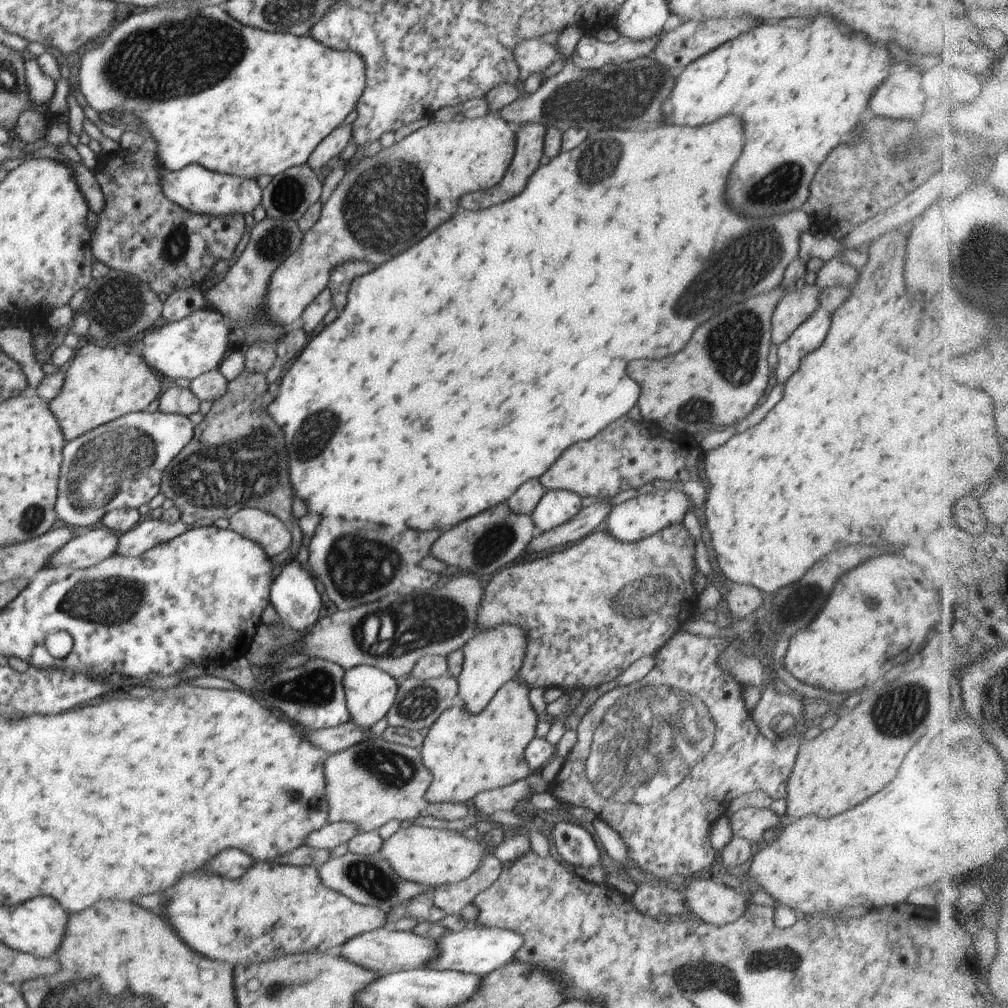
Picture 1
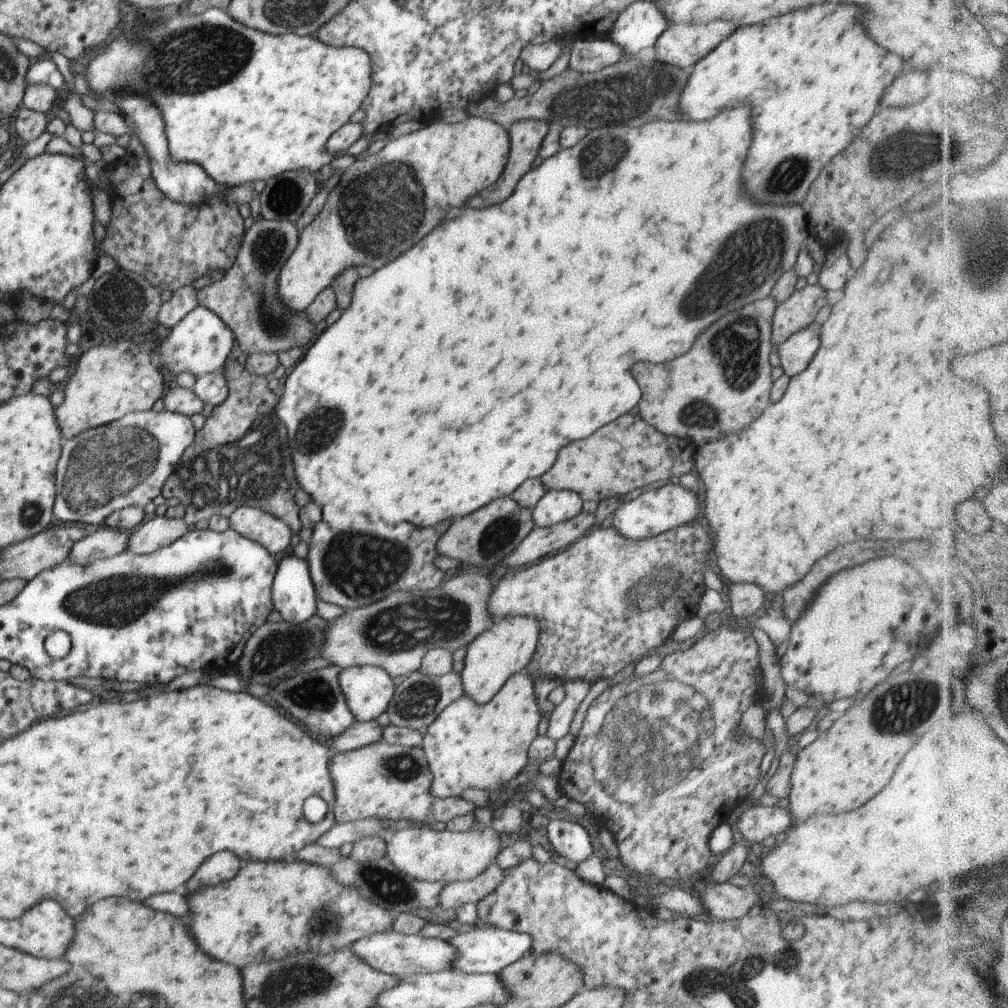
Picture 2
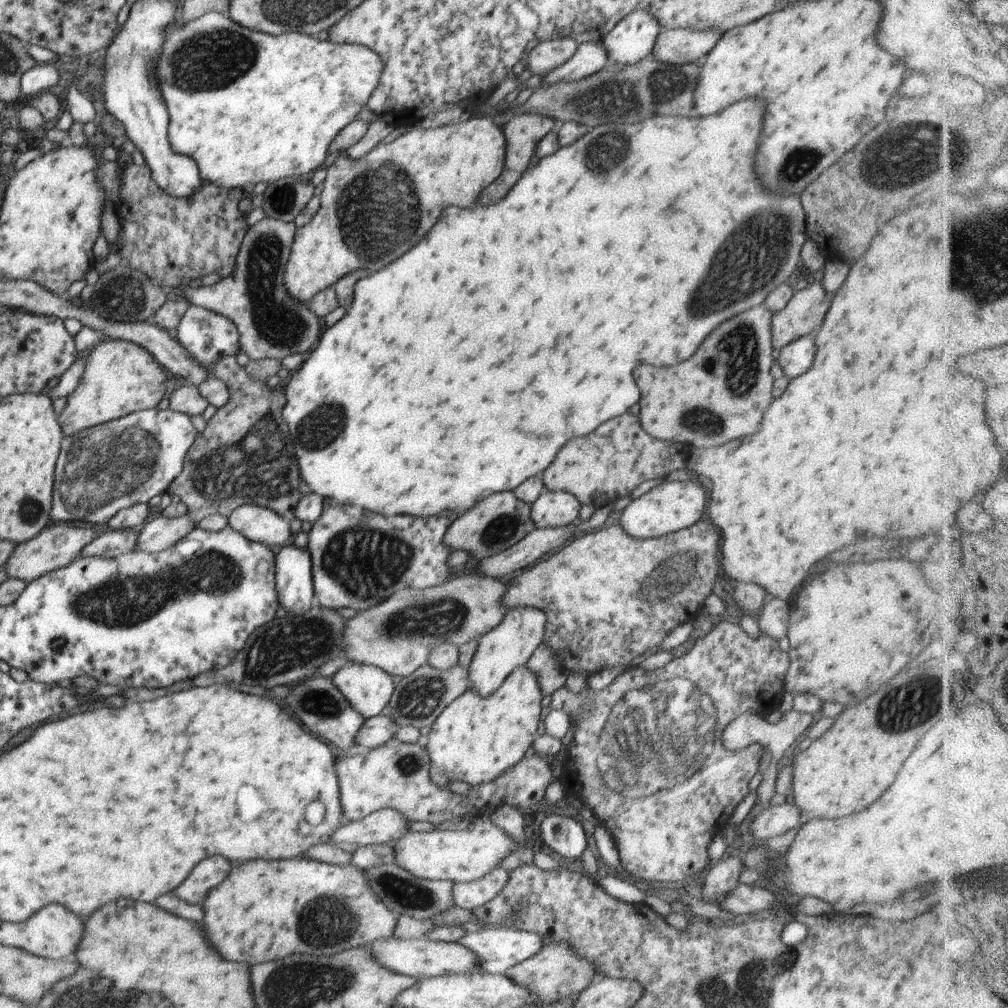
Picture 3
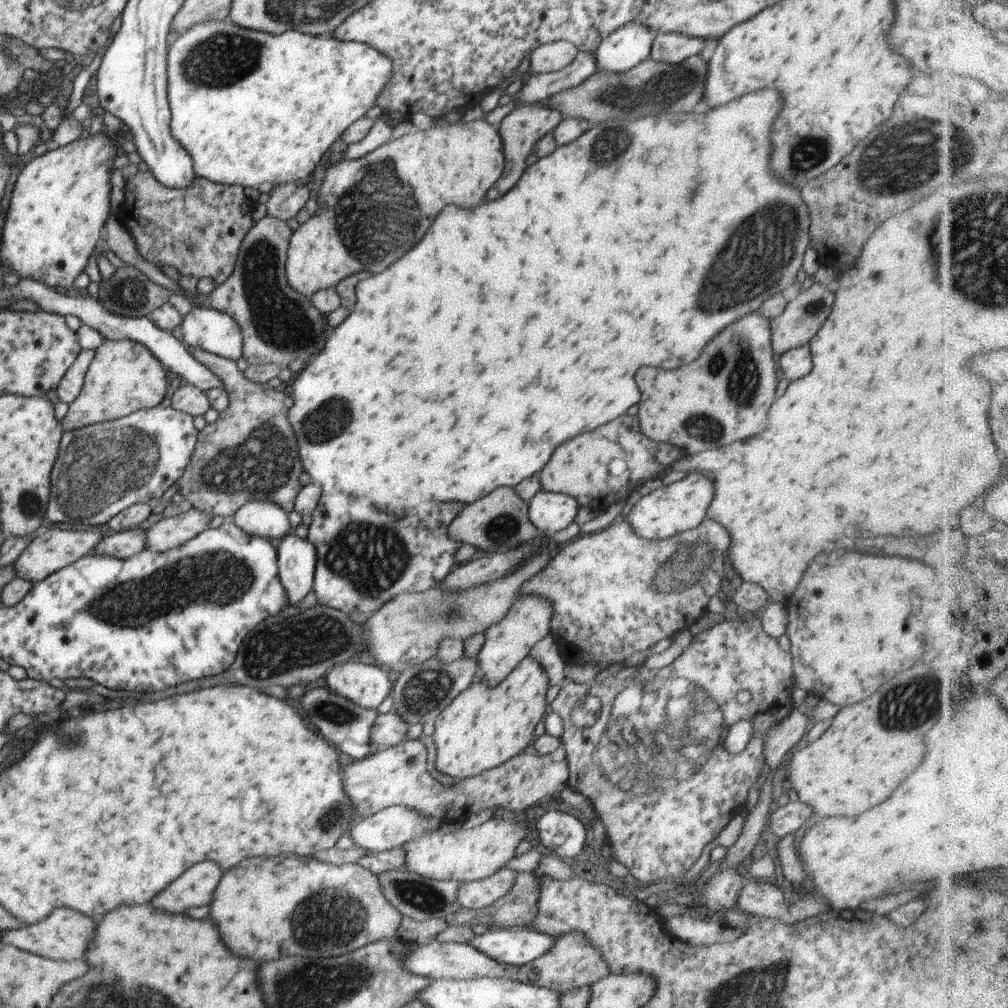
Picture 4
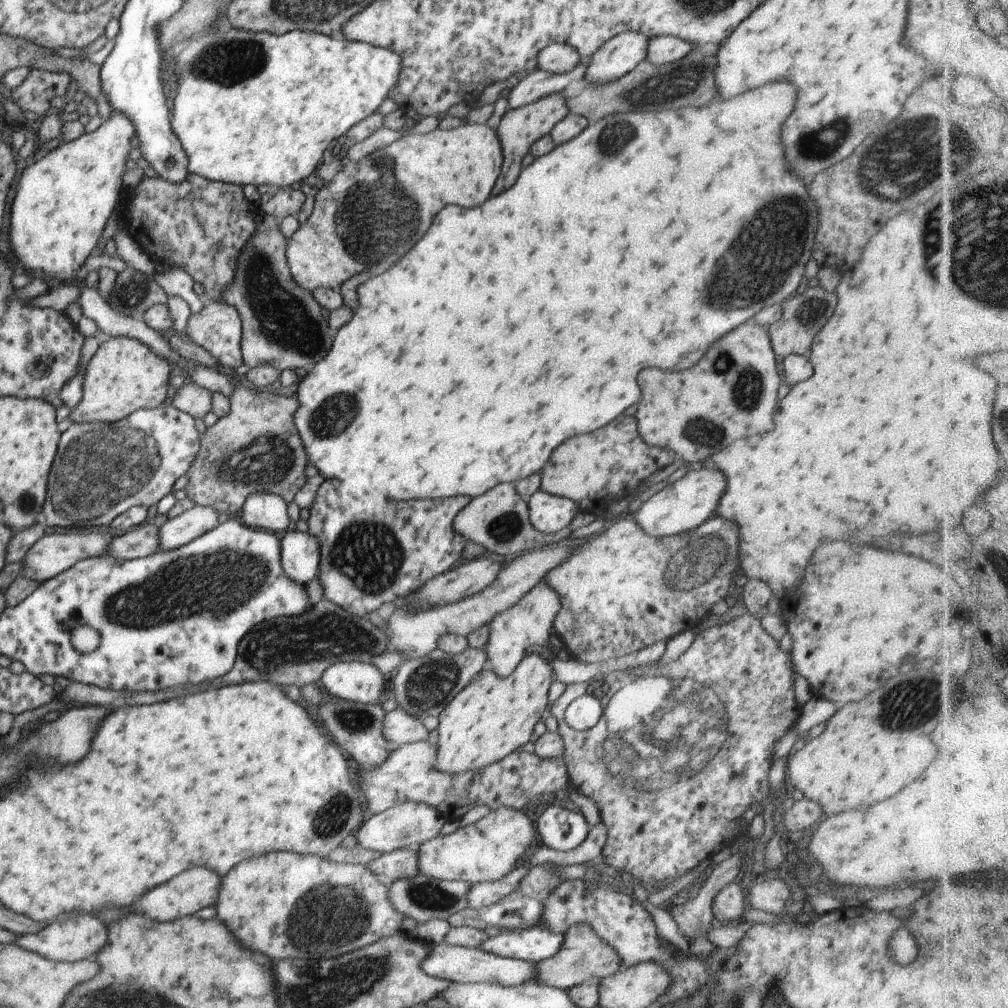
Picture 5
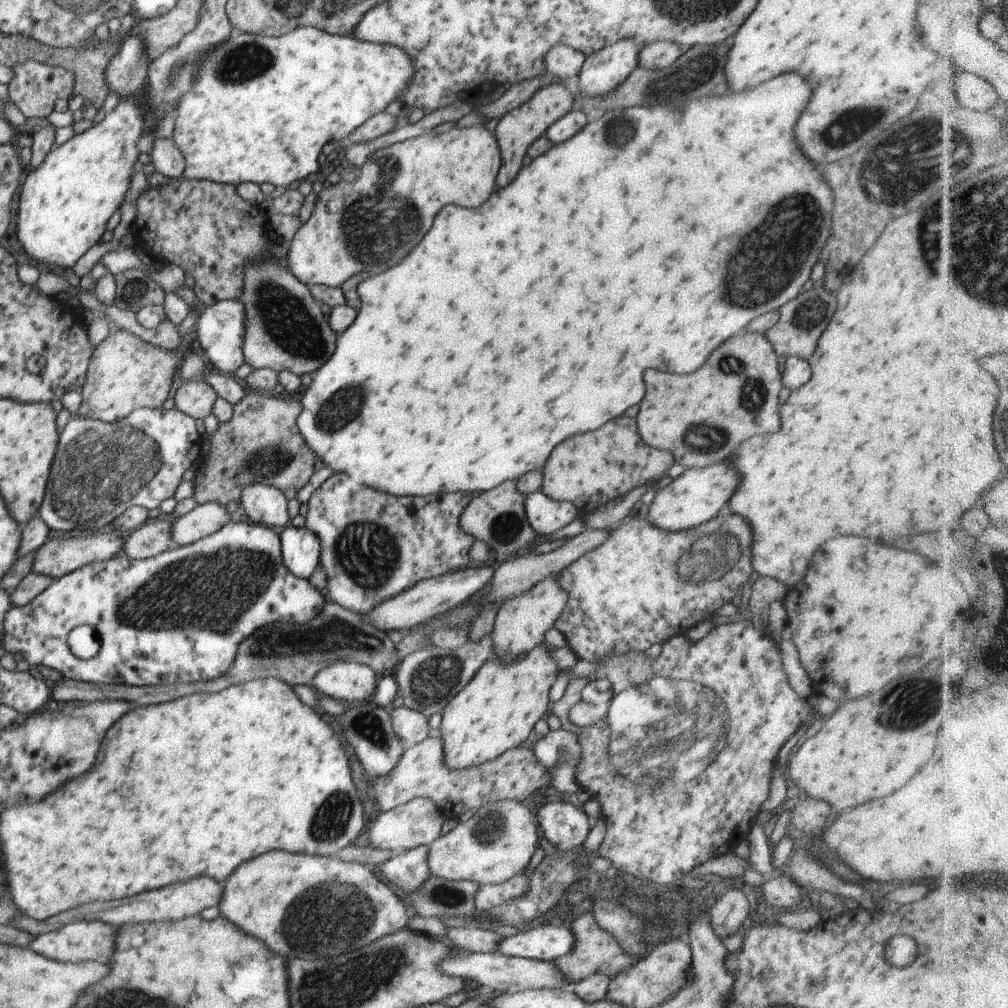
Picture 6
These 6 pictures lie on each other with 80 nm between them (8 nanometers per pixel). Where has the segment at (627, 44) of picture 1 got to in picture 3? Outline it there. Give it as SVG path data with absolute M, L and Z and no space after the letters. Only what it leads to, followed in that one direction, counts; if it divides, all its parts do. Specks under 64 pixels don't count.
M602 42L579 44L574 56L566 64L545 75L542 86L550 87L560 81L571 83L585 79L598 72L608 62L610 60Z

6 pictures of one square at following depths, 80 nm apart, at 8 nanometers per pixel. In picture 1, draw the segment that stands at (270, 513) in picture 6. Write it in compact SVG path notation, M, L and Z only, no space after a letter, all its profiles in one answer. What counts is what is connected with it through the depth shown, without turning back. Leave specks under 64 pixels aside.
M242 508L230 519L229 529L262 546L268 560L290 549L292 536L280 519L258 508Z

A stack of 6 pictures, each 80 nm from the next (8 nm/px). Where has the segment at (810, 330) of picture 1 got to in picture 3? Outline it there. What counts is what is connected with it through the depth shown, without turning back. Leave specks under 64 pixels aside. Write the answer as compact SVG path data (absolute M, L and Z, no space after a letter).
M812 332L808 336L797 338L775 355L780 368L788 378L795 379L804 375L804 372L812 366L812 358L816 354L815 336L816 333Z

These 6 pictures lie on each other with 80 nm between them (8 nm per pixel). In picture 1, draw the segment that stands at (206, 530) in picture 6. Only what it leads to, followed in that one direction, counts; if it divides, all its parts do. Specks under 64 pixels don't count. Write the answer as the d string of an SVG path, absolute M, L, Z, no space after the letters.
M180 519L177 522L144 520L125 534L120 534L116 544L116 555L126 557L142 556L156 544L173 540L187 532L187 525Z

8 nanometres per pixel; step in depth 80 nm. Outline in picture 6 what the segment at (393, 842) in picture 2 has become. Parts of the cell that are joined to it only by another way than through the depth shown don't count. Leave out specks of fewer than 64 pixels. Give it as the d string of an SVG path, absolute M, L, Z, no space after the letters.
M506 799L492 801L477 808L474 815L450 830L444 836L440 835L430 846L428 853L429 867L434 877L449 881L474 881L481 885L497 885L513 879L526 870L532 854L538 848L538 822L522 801Z

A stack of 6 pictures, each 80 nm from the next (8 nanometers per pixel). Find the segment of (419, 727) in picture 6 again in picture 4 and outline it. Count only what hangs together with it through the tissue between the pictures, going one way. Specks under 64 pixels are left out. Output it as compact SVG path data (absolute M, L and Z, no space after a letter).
M394 710L388 714L378 714L376 722L372 724L372 732L370 732L372 744L376 746L377 750L396 746L407 739L408 728L409 726L402 720L402 716L396 714Z

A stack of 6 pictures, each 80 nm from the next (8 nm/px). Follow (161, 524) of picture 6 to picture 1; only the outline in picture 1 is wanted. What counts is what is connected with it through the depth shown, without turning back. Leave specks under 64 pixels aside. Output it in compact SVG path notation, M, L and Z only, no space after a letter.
M99 524L78 536L52 554L48 568L68 566L71 569L84 570L115 555L120 534L116 534Z

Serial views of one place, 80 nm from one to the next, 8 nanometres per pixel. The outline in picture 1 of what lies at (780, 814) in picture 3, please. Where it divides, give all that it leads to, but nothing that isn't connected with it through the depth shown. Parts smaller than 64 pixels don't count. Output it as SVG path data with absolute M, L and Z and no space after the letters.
M742 808L729 817L733 836L744 838L750 843L763 839L764 832L786 823L785 817L778 816L770 808Z

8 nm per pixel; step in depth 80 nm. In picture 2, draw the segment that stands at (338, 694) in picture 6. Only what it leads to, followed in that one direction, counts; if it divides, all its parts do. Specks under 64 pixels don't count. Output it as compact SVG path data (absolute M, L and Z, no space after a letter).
M372 665L339 670L339 685L356 721L377 719L391 703L397 681Z

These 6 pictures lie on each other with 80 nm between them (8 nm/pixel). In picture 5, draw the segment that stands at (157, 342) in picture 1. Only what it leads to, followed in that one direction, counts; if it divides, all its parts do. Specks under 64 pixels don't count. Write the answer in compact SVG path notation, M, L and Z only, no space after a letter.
M215 301L188 318L188 336L197 346L220 360L222 366L236 371L243 364L241 320L226 302Z

